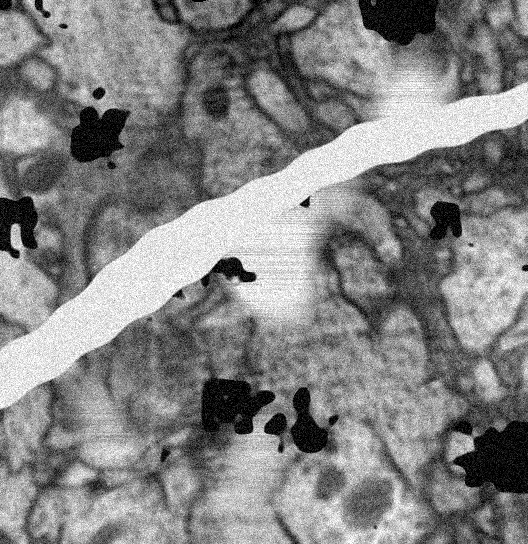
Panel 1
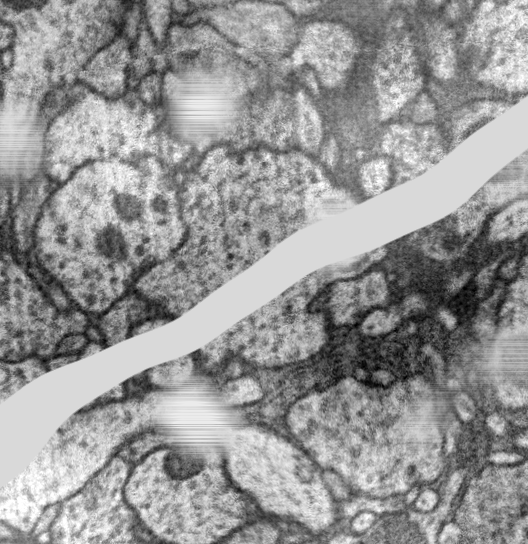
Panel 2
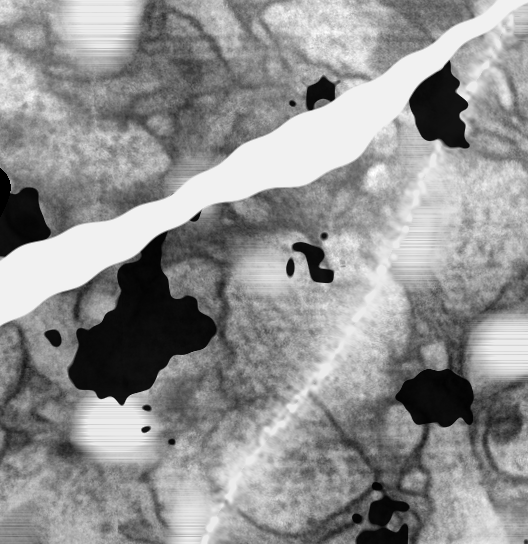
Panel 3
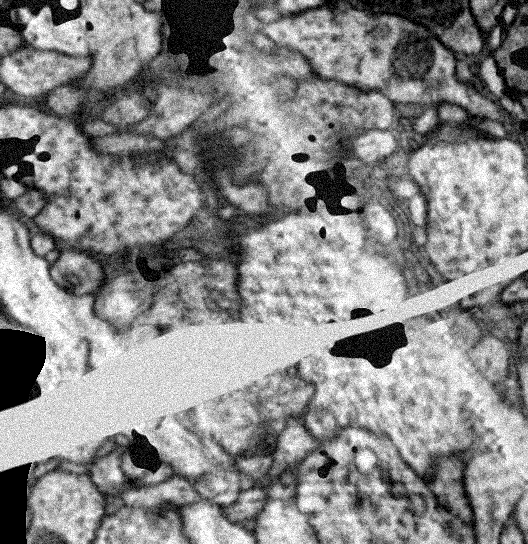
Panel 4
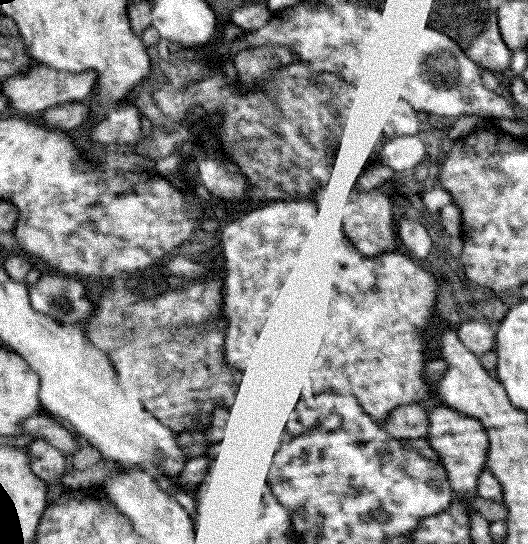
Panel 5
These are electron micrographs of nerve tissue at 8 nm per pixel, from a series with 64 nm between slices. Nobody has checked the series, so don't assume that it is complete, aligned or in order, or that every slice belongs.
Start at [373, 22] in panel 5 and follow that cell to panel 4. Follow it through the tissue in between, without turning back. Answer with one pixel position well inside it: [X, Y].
[372, 51]

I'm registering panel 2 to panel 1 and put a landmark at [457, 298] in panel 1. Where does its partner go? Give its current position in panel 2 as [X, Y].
[339, 399]

